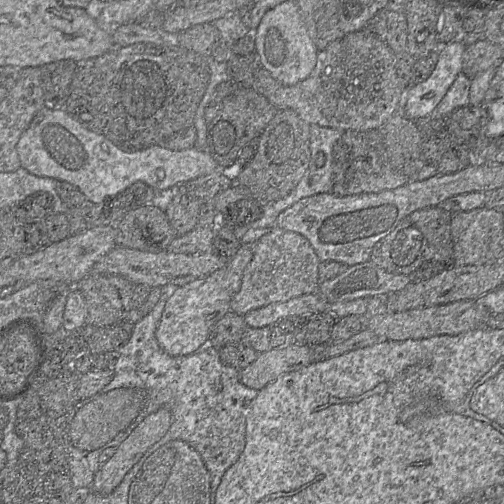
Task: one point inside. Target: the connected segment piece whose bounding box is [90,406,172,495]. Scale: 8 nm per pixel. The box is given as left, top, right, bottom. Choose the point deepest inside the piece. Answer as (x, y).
(153, 427)

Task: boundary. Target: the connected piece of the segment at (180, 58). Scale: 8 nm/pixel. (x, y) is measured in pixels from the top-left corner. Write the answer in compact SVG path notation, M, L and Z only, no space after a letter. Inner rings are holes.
M177 44L115 46L103 55L78 63L64 109L90 131L105 136L123 151L134 153L163 144L170 136L192 126L209 80L207 59Z

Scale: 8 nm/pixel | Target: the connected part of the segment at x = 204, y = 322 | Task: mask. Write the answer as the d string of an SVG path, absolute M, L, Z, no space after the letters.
M242 245L227 260L227 264L214 273L170 290L170 297L159 322L156 339L162 350L173 357L196 353L209 343L214 325L231 311L231 303L239 292L244 271L253 258L253 245Z

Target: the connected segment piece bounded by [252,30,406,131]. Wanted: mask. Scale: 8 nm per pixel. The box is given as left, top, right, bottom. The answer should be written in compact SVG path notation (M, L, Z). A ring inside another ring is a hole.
M358 30L331 42L319 50L314 70L303 81L287 86L276 80L262 66L257 70L252 85L277 109L290 109L308 124L317 124L340 130L376 130L396 112L400 101L406 106L406 88L396 72L396 53L375 33Z

